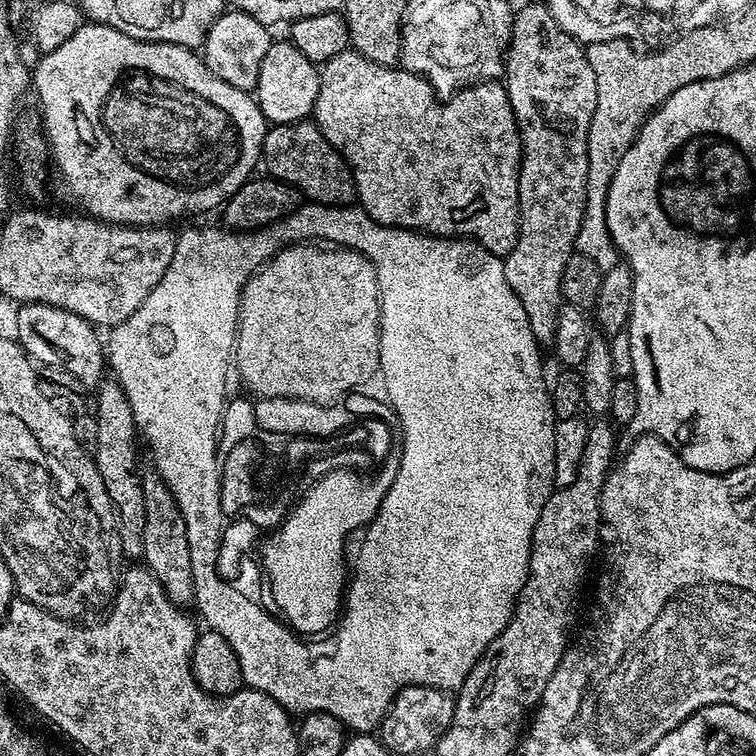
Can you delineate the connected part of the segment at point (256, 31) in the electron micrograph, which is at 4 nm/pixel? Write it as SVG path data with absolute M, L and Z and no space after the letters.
M239 10L225 11L206 34L202 45L202 59L222 82L230 82L238 90L251 93L258 86L258 70L262 70L262 58L274 43L269 29L250 14Z

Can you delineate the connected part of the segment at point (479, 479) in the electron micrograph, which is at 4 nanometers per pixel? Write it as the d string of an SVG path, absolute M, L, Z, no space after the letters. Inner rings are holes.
M315 202L301 203L300 207L296 208L288 216L283 216L280 219L282 223L286 224L286 228L280 230L280 234L284 236L284 241L290 244L299 244L301 242L327 242L332 246L339 246L341 248L350 248L354 252L361 252L367 260L371 260L373 266L376 268L376 281L380 287L380 370L379 375L384 376L384 392L389 404L392 405L392 409L398 414L400 419L399 435L404 436L404 449L398 453L398 459L400 465L396 471L396 477L390 488L385 488L384 493L380 496L379 504L376 504L375 511L372 511L372 515L368 516L368 520L377 520L378 526L373 526L370 533L369 544L364 544L364 557L362 557L362 574L356 576L356 585L354 586L354 600L355 603L351 607L351 614L348 616L348 621L341 627L324 626L311 630L300 637L298 646L294 646L294 642L290 642L290 638L286 638L286 626L292 626L291 617L285 612L283 605L279 605L276 602L272 602L271 606L267 603L255 604L250 600L240 599L242 606L226 606L224 600L216 598L216 600L206 600L204 605L198 609L199 615L204 616L204 620L209 629L218 634L222 634L222 638L226 638L226 642L230 642L230 646L234 650L234 654L238 654L238 666L242 666L242 674L244 675L244 683L249 689L265 692L270 698L274 698L280 704L283 704L285 709L293 710L297 708L300 714L307 714L309 712L325 712L330 714L334 718L338 718L345 729L355 730L360 734L368 734L381 723L386 715L388 715L389 708L392 706L392 702L396 697L396 693L400 692L404 687L430 687L443 690L459 690L464 685L464 679L470 674L470 670L474 667L477 660L479 660L481 654L485 652L490 646L490 642L494 642L494 638L498 638L498 634L502 634L502 630L510 622L513 612L516 611L516 599L520 596L522 586L526 582L528 577L528 564L524 561L524 536L532 536L534 530L526 530L524 528L524 518L518 516L516 512L524 512L524 464L508 464L508 456L524 456L524 440L540 440L540 424L548 424L548 411L552 408L552 400L540 400L540 384L546 379L546 368L543 363L538 367L532 368L532 352L542 352L541 345L536 343L534 334L530 330L530 318L526 318L526 310L522 310L522 302L518 302L518 294L514 294L514 290L510 286L510 282L506 282L506 274L504 273L504 262L501 257L494 255L490 250L486 250L476 240L470 240L467 238L453 238L451 236L430 236L427 232L418 232L410 228L391 228L385 224L378 223L377 220L371 220L367 212L359 206L349 206L347 204L318 204ZM384 500L388 500L388 512L382 512L380 514L380 508L384 508ZM284 651L288 651L292 655L300 656L300 684L296 684L296 680L290 673L284 672L284 668L280 664L284 664L288 660L288 656Z

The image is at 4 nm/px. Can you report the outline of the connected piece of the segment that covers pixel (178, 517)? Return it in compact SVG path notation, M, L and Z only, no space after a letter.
M163 486L144 489L146 502L146 534L144 535L143 563L158 578L166 598L174 602L174 606L185 610L191 609L196 602L194 586L194 570L190 566L190 546L186 538L186 522L182 522L182 510L178 510L178 502Z

